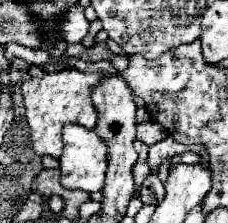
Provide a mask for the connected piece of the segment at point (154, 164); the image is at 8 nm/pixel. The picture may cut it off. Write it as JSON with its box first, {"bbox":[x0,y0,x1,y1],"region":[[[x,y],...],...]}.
{"bbox":[147,137,207,175],"region":[[[167,137],[167,139],[163,139],[163,141],[159,141],[159,143],[155,143],[155,145],[149,147],[147,163],[149,163],[149,167],[151,167],[151,173],[157,175],[163,161],[167,161],[167,159],[171,159],[173,155],[179,155],[179,153],[183,153],[183,151],[203,153],[203,151],[207,151],[207,149],[201,147],[201,145],[179,145],[179,143],[175,143],[171,137]]]}

